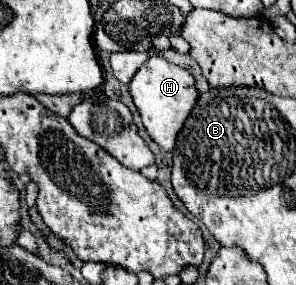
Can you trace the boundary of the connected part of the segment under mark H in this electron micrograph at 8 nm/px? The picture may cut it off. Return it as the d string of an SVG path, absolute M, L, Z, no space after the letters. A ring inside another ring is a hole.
M150 57L132 77L128 91L142 117L142 125L146 127L152 141L162 151L172 151L174 143L176 143L176 135L182 129L184 121L188 119L188 115L198 99L194 77L186 69L166 61L164 57Z

